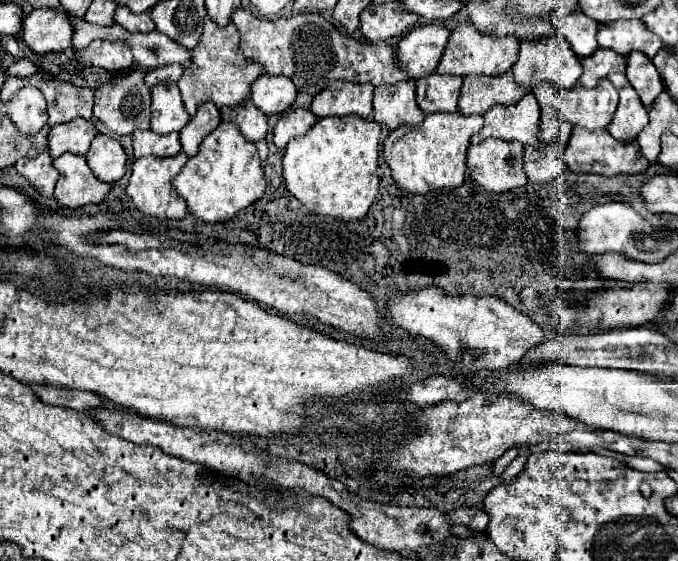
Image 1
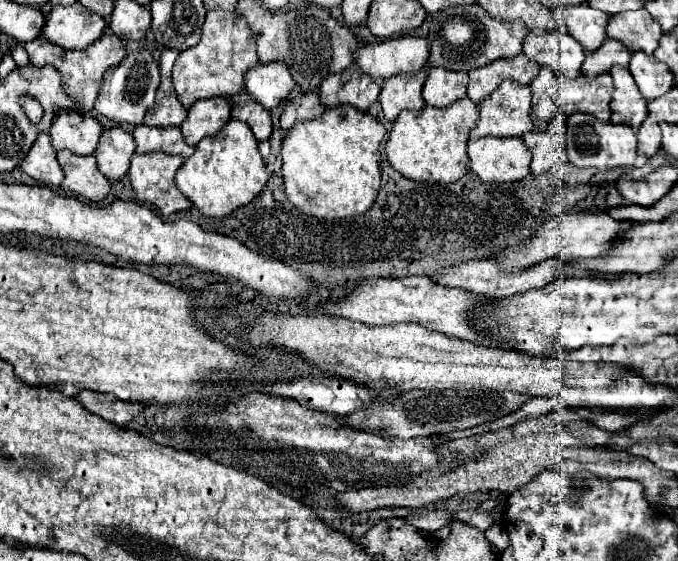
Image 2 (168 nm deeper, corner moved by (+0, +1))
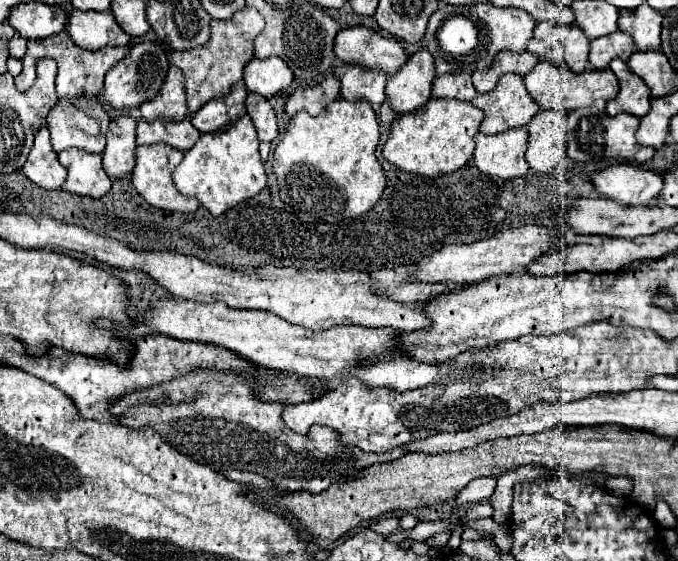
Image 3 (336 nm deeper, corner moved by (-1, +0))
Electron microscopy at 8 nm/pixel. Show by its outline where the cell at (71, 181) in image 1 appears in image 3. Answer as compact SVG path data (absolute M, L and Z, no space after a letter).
M70 148L60 152L58 158L60 164L66 166L68 170L68 178L62 184L62 190L90 198L100 198L110 190L112 180L106 176L102 168L100 154L90 154L78 148Z

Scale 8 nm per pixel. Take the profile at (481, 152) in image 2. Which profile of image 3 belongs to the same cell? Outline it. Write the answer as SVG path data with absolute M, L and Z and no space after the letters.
M512 128L502 134L476 134L474 164L482 174L498 176L502 180L526 176L528 164L524 154L528 150L526 128Z

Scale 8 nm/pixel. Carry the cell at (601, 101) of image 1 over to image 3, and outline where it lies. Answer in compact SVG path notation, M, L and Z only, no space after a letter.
M538 62L534 70L530 70L524 76L524 84L542 110L548 110L548 108L552 110L578 110L578 108L604 110L606 102L618 94L618 80L610 68L572 74L568 66L554 66L552 62Z

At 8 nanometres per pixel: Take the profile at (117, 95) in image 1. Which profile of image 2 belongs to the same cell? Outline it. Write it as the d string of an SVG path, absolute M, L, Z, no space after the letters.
M139 49L139 51L127 53L127 57L125 57L125 61L121 61L121 65L117 65L105 73L101 91L95 99L95 111L117 123L125 121L125 123L141 125L143 115L155 101L155 91L157 91L159 83L161 83L159 61L153 57L151 51Z

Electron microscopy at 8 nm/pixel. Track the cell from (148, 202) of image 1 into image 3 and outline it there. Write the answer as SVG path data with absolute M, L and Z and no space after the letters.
M154 144L154 146L138 146L136 148L136 166L132 172L132 184L140 192L140 196L162 210L176 210L176 212L194 212L198 208L198 200L182 196L172 180L174 168L182 162L184 154L176 148L164 146L164 144Z

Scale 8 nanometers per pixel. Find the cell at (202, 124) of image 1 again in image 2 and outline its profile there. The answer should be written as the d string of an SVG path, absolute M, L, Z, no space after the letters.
M213 97L193 103L187 119L181 125L185 141L189 145L197 145L203 137L217 135L231 119L231 109L233 103L229 97Z

